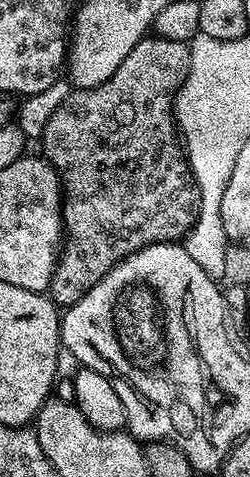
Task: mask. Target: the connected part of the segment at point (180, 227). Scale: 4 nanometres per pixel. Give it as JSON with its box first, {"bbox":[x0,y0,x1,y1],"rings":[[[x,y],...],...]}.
{"bbox":[41,37,199,309],"rings":[[[145,37],[117,65],[117,73],[109,77],[96,87],[81,87],[72,89],[64,99],[55,107],[54,113],[49,117],[49,121],[43,127],[41,144],[43,143],[42,158],[51,164],[52,170],[59,175],[61,184],[61,216],[63,220],[61,250],[57,255],[55,271],[51,274],[51,285],[49,288],[49,298],[54,301],[55,306],[60,309],[72,307],[105,273],[109,273],[123,259],[127,259],[133,253],[145,249],[154,243],[179,243],[199,220],[199,187],[195,183],[195,174],[191,171],[191,162],[187,159],[184,144],[175,119],[175,96],[178,95],[181,85],[187,80],[189,65],[191,64],[191,49],[187,43],[181,41],[169,41],[158,37]]]}

